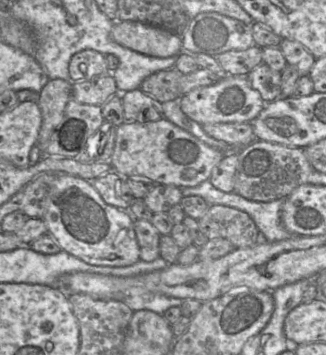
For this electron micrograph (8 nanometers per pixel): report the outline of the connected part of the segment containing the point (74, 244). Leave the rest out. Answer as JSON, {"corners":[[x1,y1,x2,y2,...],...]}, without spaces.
{"corners":[[56,174,45,198,42,220,63,251,96,266,123,267,140,260,140,247,129,210,107,204,90,181]]}

